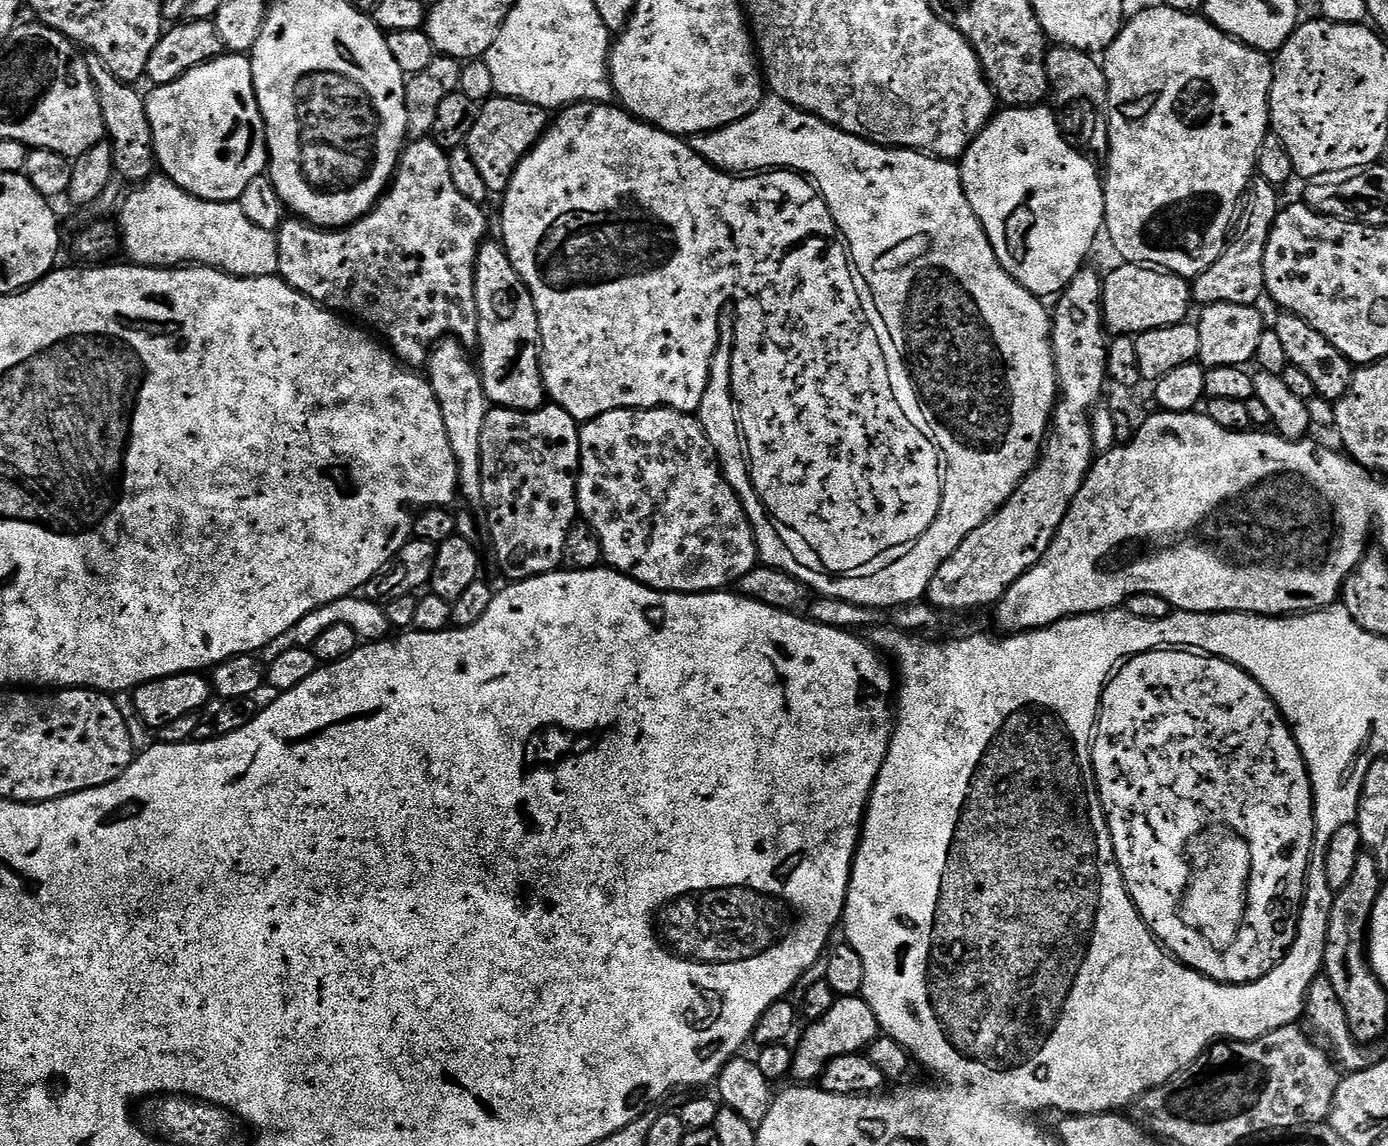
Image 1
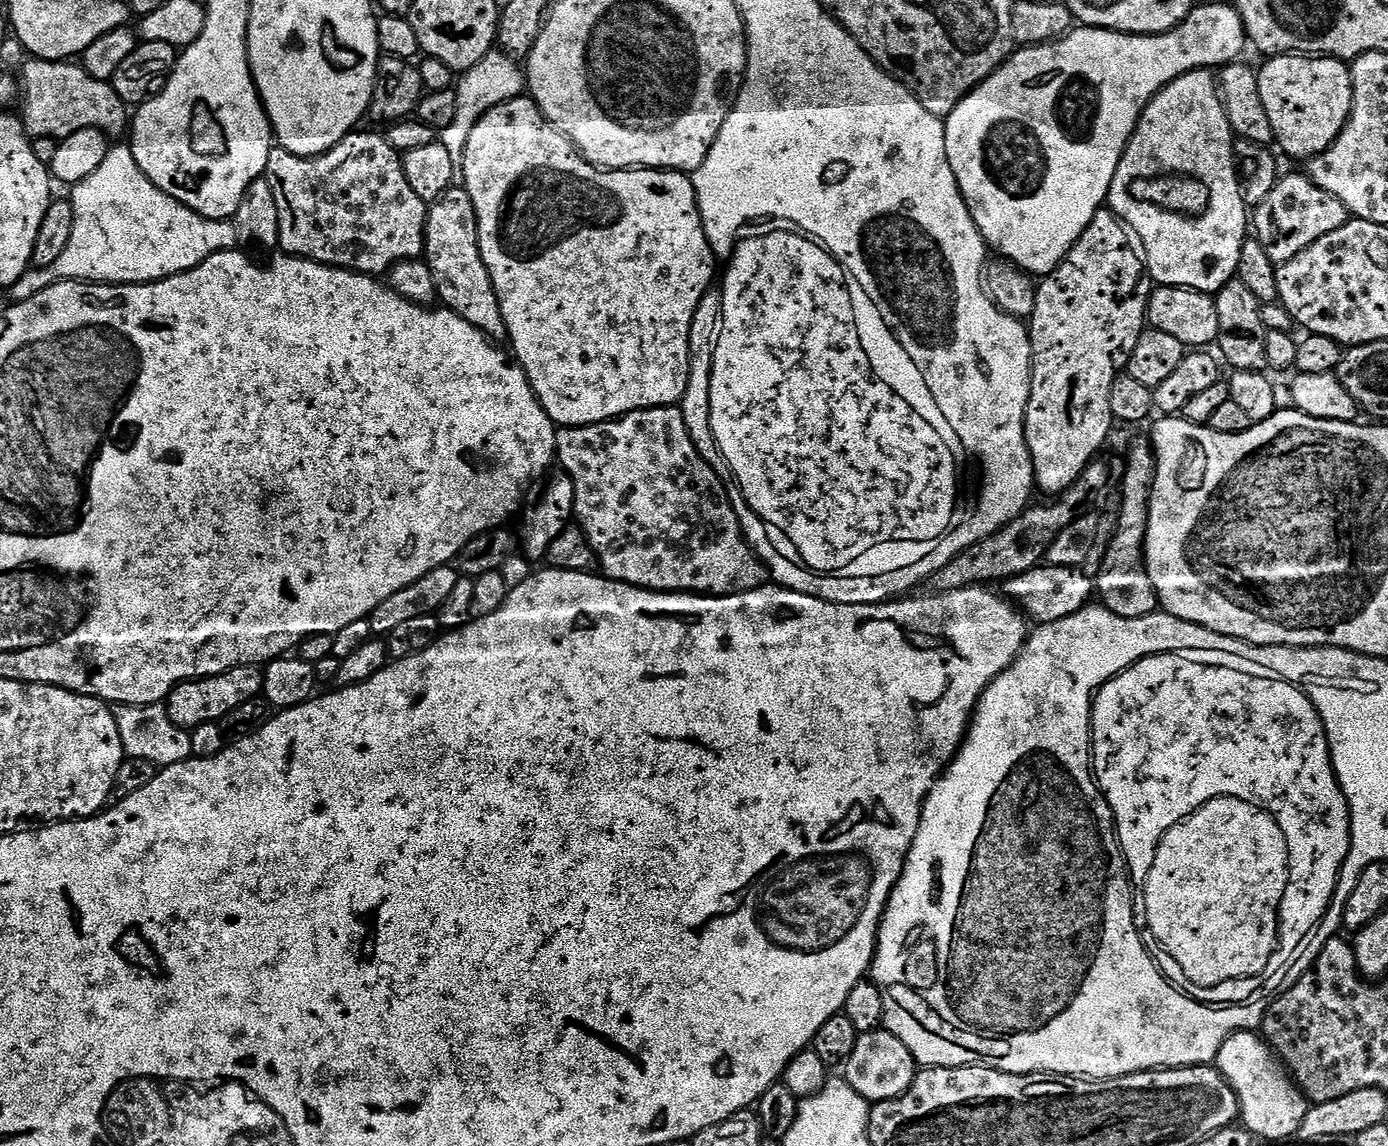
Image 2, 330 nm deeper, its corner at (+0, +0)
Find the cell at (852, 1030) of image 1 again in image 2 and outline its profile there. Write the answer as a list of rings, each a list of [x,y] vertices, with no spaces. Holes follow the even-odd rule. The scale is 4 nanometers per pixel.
[[[877,1030],[874,1032],[862,1032],[860,1037],[858,1038],[858,1042],[854,1042],[854,1050],[850,1053],[850,1058],[842,1065],[842,1072],[844,1072],[843,1079],[846,1081],[848,1079],[848,1084],[853,1088],[851,1091],[855,1093],[857,1097],[861,1096],[862,1099],[868,1100],[867,1102],[871,1102],[872,1104],[877,1104],[878,1102],[886,1102],[887,1100],[893,1100],[894,1098],[898,1098],[902,1094],[906,1094],[906,1090],[910,1090],[910,1086],[914,1082],[914,1078],[916,1077],[916,1073],[918,1071],[918,1065],[916,1063],[916,1059],[914,1058],[914,1054],[908,1047],[906,1046],[906,1042],[902,1042],[902,1038],[898,1038],[894,1035],[894,1033],[889,1032],[887,1030]]]

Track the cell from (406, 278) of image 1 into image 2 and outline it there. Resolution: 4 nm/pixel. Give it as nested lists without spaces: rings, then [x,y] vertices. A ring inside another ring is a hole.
[[[360,131],[349,132],[340,144],[335,144],[321,156],[295,156],[290,150],[273,147],[263,179],[270,182],[274,202],[278,202],[279,251],[283,255],[380,278],[391,272],[399,260],[419,260],[424,256],[430,204],[414,194],[410,181],[406,179],[404,157],[398,149],[390,146],[387,135]]]

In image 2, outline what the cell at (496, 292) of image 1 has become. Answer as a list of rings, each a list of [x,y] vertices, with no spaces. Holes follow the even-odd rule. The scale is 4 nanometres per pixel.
[[[449,188],[440,200],[429,207],[424,235],[424,256],[434,274],[439,303],[470,322],[470,326],[477,328],[489,340],[507,341],[508,331],[502,318],[502,306],[498,306],[498,294],[490,282],[486,262],[480,253],[474,202],[470,202],[470,194],[465,188]]]

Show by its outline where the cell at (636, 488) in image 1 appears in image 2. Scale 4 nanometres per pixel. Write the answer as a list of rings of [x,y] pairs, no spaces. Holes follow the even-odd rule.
[[[679,407],[641,408],[638,412],[627,412],[626,415],[601,424],[587,424],[585,428],[560,428],[556,434],[556,455],[559,467],[574,482],[576,495],[575,519],[580,529],[587,534],[596,552],[596,559],[603,575],[610,580],[620,580],[623,584],[633,584],[636,588],[646,588],[649,592],[666,592],[669,594],[707,594],[709,596],[737,596],[739,592],[749,592],[763,588],[769,583],[768,568],[764,561],[752,551],[752,546],[740,529],[740,519],[731,502],[724,484],[714,474],[714,470],[698,454],[690,434],[686,430],[684,416]]]

